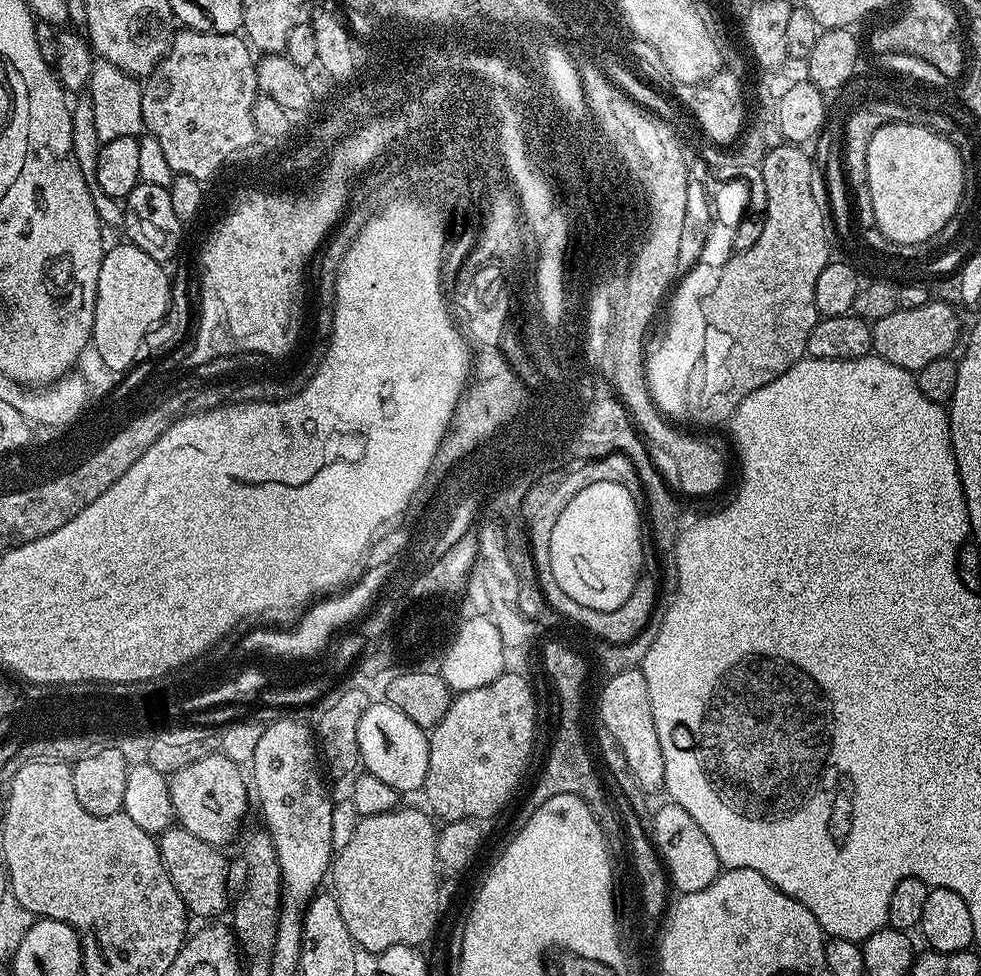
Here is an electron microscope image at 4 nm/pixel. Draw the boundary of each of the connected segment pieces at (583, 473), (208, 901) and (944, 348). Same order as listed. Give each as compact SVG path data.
M612 453L597 460L581 463L566 473L568 474L563 479L561 477L555 481L555 484L552 486L551 490L546 490L546 492L544 492L544 490L534 490L534 492L528 496L528 500L526 500L526 512L528 512L528 516L534 516L534 528L530 533L528 533L528 540L530 540L532 544L532 558L534 560L534 568L536 570L535 577L538 586L544 583L544 580L552 580L552 584L556 582L554 579L554 572L550 569L550 537L554 530L555 523L558 522L559 515L562 514L562 510L566 510L571 499L573 499L576 494L580 494L582 490L586 489L587 486L593 485L594 482L604 481L623 485L626 490L630 490L632 495L635 496L639 495L642 490L640 478L633 462L629 459L629 457L620 453Z
M173 826L167 828L165 832L159 833L158 843L160 845L160 857L162 858L162 862L164 863L164 868L165 870L167 870L168 876L174 882L174 886L178 890L178 894L181 896L181 898L184 899L184 907L188 909L189 913L191 913L193 917L195 916L212 916L208 918L219 917L216 915L218 915L219 912L222 911L224 907L226 907L225 909L227 909L230 904L230 896L228 900L228 860L226 857L223 856L222 853L220 853L223 851L221 851L219 847L207 844L206 842L202 842L202 838L194 838L194 834L190 834L188 831L186 831L186 829L181 828L179 826Z
M934 298L928 304L917 308L899 307L894 313L881 315L872 324L872 352L881 356L886 362L894 362L894 366L902 366L910 373L917 373L922 366L930 366L930 362L943 360L956 344L956 339L961 339L962 328L954 328L954 318L942 318L940 308L934 308Z

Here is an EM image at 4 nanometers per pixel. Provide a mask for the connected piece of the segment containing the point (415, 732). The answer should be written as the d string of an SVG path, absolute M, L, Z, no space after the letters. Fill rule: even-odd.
M376 703L364 714L358 724L358 746L360 747L360 764L363 771L382 778L397 794L404 792L419 793L424 786L428 769L429 733L418 727L402 710L390 703Z

